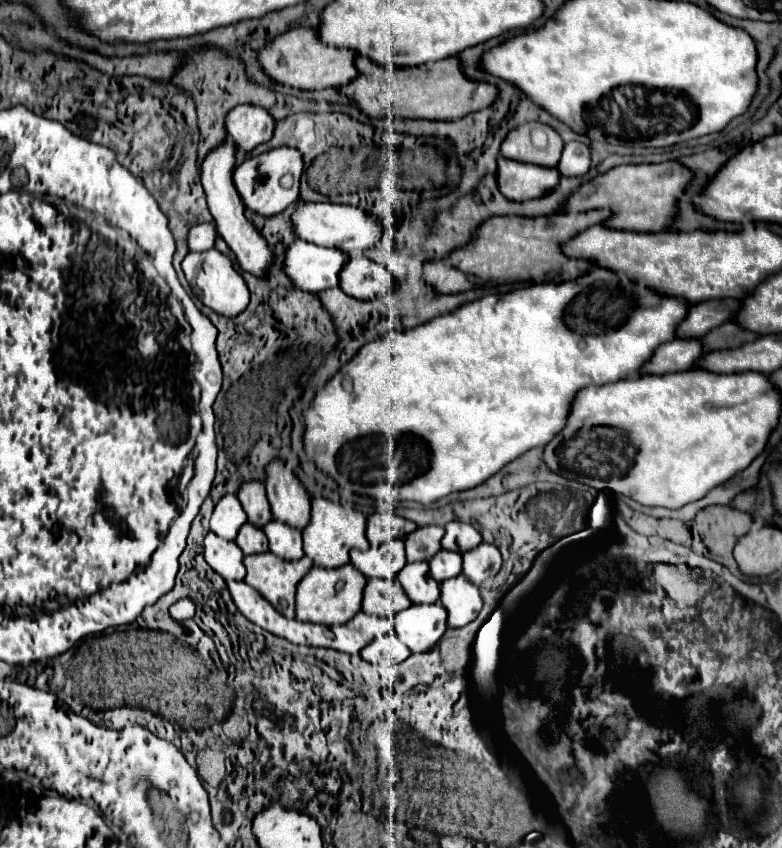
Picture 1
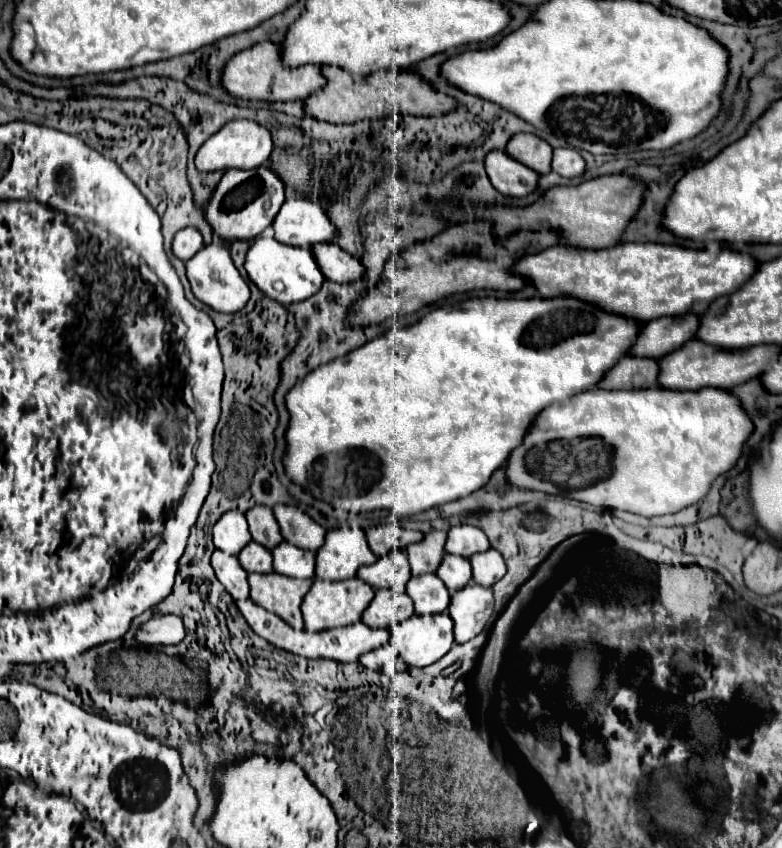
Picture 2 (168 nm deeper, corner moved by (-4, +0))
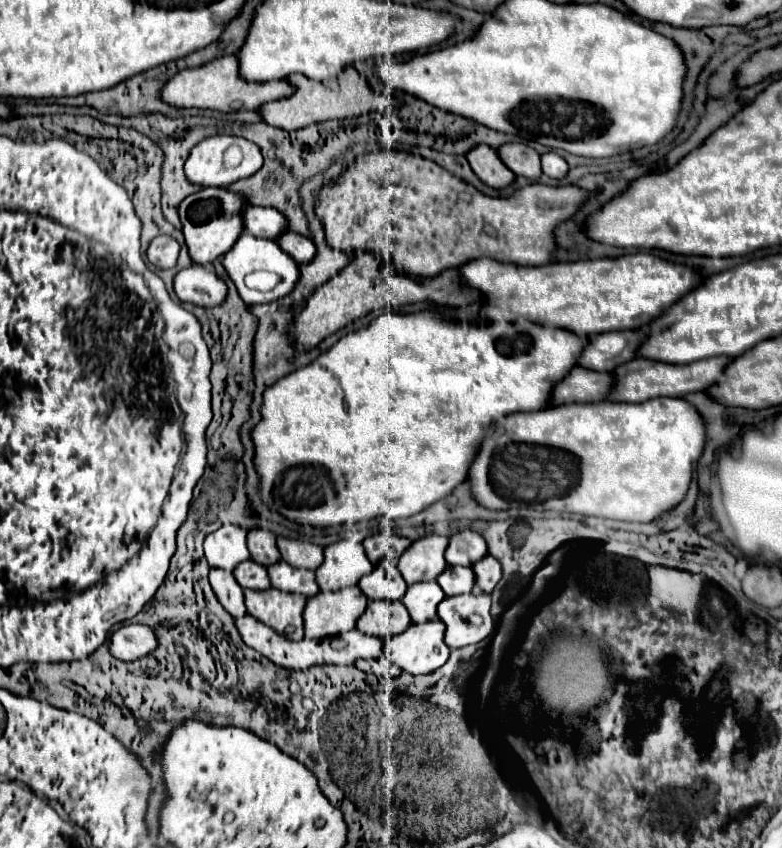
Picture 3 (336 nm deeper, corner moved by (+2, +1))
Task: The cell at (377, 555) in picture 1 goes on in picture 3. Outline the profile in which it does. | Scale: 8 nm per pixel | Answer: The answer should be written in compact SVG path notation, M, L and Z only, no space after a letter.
M383 559L381 563L375 565L371 575L365 575L359 581L361 591L369 599L387 599L387 601L397 601L405 595L407 583L399 575L399 569L393 561Z

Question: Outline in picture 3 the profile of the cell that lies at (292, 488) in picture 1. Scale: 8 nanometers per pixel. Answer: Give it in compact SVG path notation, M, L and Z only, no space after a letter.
M277 537L277 547L281 551L281 557L293 567L303 567L303 569L315 571L319 567L319 563L323 563L323 547L319 547L315 543Z

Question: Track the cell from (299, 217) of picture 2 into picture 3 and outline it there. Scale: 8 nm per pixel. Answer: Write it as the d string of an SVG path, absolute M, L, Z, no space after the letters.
M247 207L245 211L245 231L251 231L255 237L277 239L285 231L289 231L289 221L281 211L271 207Z

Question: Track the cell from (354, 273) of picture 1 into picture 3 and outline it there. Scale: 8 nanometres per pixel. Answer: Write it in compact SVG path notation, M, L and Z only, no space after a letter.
M287 231L277 239L279 247L283 247L283 251L287 251L299 265L311 263L311 259L315 259L317 255L317 247L309 237L303 237L295 231Z

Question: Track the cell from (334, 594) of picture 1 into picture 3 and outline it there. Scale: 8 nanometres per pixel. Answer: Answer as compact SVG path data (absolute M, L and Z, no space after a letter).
M345 587L341 591L319 591L307 599L303 609L305 637L323 639L351 631L355 621L363 615L367 607L367 597L355 587Z

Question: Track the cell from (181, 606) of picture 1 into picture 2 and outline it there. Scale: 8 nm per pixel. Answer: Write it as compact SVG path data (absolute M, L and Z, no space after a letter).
M153 616L135 632L135 642L145 648L179 644L185 638L185 628L179 616Z

